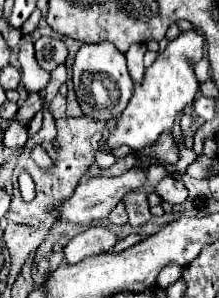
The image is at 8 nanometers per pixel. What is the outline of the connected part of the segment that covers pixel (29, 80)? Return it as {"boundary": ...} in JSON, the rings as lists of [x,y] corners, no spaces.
{"boundary":[[[23,41],[21,47],[19,47],[19,63],[21,63],[21,85],[27,93],[33,93],[33,91],[43,91],[45,85],[49,83],[49,73],[43,71],[37,61],[35,61],[35,55],[33,55],[33,43],[29,41]]]}

